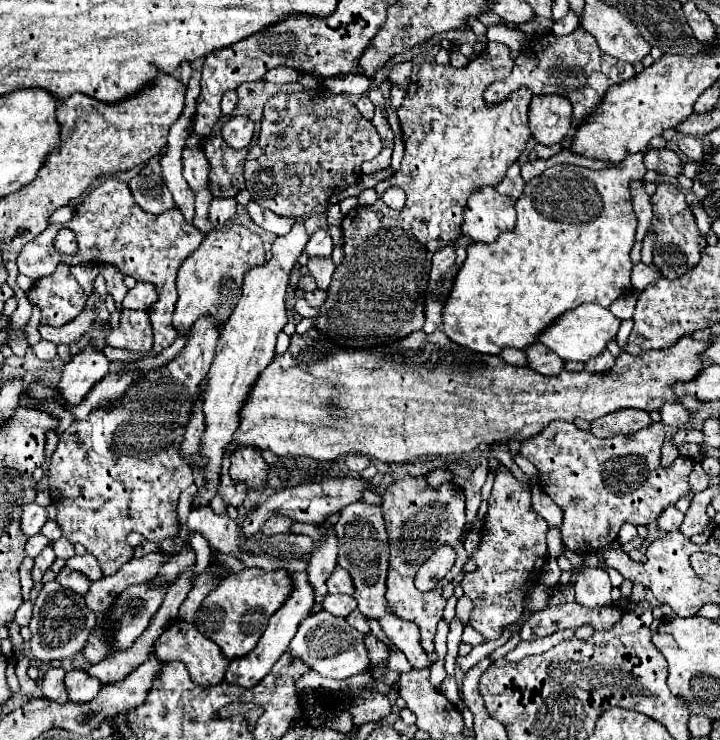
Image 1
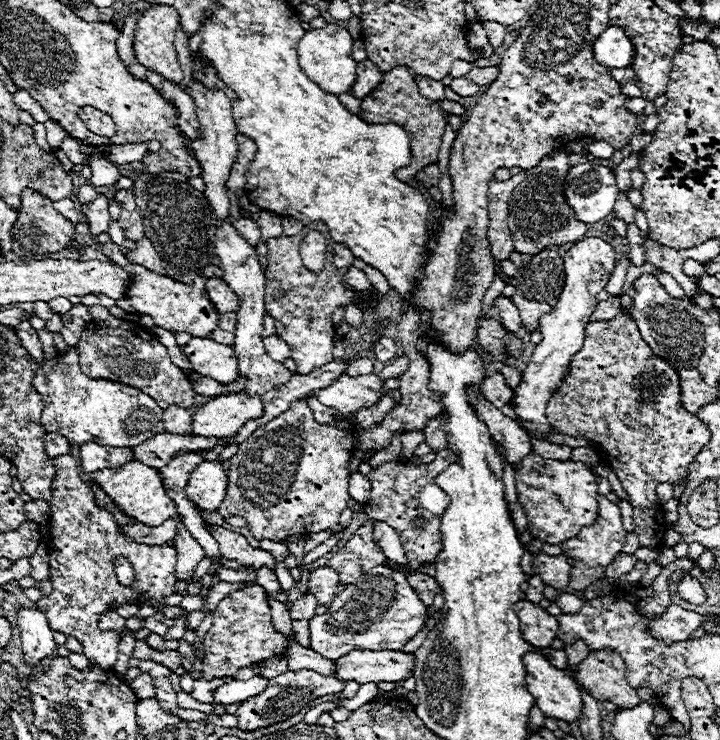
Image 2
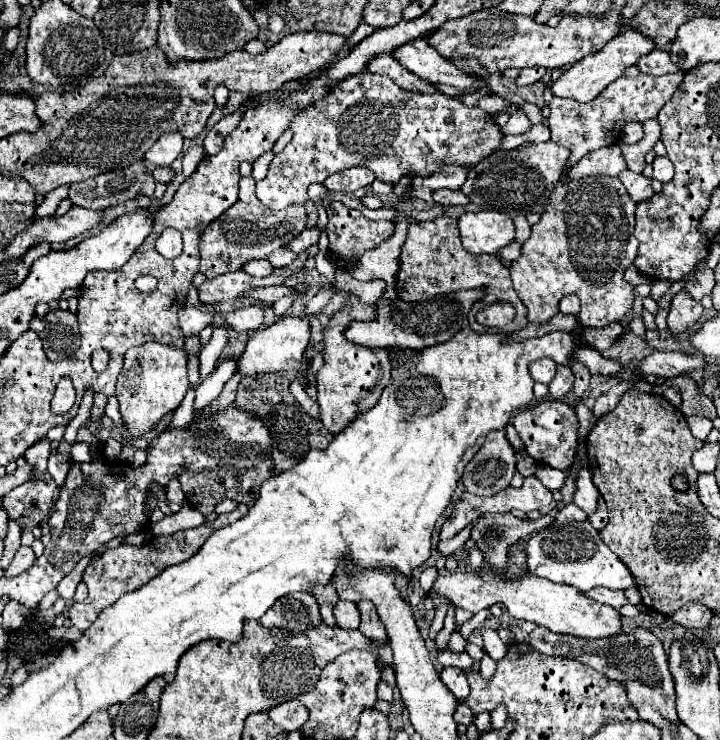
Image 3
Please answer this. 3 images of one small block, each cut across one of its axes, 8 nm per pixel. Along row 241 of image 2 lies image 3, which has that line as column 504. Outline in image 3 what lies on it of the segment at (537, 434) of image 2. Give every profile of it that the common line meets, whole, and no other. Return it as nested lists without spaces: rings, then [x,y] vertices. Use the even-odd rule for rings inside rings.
[[[452,572],[442,574],[434,580],[434,586],[426,592],[426,596],[442,596],[458,608],[480,612],[492,604],[502,604],[516,620],[530,620],[534,624],[546,626],[558,634],[570,634],[576,638],[596,640],[618,636],[622,632],[622,614],[606,604],[600,604],[588,598],[584,592],[576,590],[568,584],[554,584],[544,578],[532,578],[532,574],[524,574],[520,580],[506,580],[498,574],[474,574],[474,572]]]

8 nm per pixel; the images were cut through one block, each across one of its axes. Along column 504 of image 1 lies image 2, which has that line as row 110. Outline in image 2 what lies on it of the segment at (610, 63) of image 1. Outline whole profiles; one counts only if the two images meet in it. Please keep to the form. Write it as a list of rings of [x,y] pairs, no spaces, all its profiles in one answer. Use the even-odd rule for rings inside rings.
[[[84,106],[84,108],[78,110],[78,114],[80,114],[82,122],[86,124],[86,128],[92,130],[94,134],[100,134],[100,136],[114,136],[114,134],[116,134],[114,122],[112,122],[106,114],[98,112],[96,108]]]

